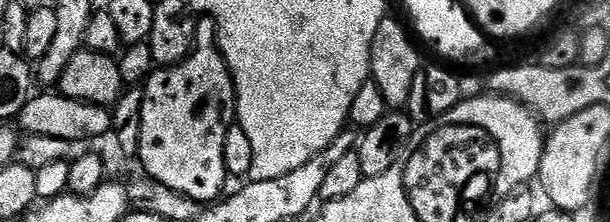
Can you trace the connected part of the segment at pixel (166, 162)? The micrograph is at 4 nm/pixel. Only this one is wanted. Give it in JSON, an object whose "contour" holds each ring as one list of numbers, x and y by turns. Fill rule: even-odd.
{"contour":[[203,16,197,26,194,50,179,65,155,68,144,82,140,147,136,157,142,160,141,168,144,172,152,179,164,183,164,187,172,187,172,191,180,191,180,195,188,195,199,203,214,203,223,196,222,188,228,182,224,167,224,135,228,123,236,117,234,80,224,55,218,49,213,19]]}

